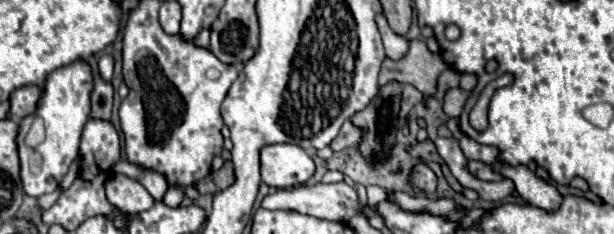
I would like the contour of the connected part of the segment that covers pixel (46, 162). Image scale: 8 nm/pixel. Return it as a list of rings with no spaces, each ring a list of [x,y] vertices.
[[[77,59],[75,63],[55,69],[53,73],[47,75],[41,99],[37,103],[37,109],[39,109],[37,115],[41,115],[45,121],[45,131],[47,131],[45,141],[37,149],[27,149],[23,145],[23,137],[27,135],[33,123],[33,115],[25,117],[19,123],[17,151],[19,151],[19,161],[21,161],[21,183],[23,183],[25,195],[41,197],[45,193],[55,191],[59,181],[69,171],[69,165],[77,159],[83,123],[87,123],[89,113],[91,113],[91,83],[93,83],[93,71],[91,71],[91,65],[83,59]]]

